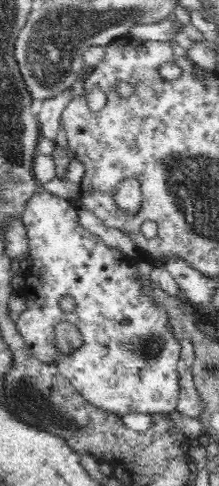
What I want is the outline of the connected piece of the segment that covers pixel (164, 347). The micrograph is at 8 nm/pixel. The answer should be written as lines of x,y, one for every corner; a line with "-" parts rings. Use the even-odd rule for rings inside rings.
42,184
36,189
33,197
26,203
26,210
22,214
22,220
26,230
28,232
28,247
30,247
30,256
32,259
32,265
30,269
23,273
25,286
18,292
25,298
26,308
22,311
22,314
17,316
17,329
28,347
30,353
36,354
41,359
55,360
57,366
57,372
60,372
62,376
68,378
71,385
90,403
96,408
101,408
104,412
114,413
120,416
124,414
132,413
169,413
177,410
177,402
179,399
179,374
177,371
177,364
180,359
181,345
179,338
172,333
170,325
168,325
168,309
164,305
160,305
156,299
148,295
148,291
145,287
154,287
155,285
150,280
142,278
140,272
138,272
138,264
145,260
145,256
137,252
137,255
130,257
124,255
120,250
116,248
109,248
108,244
105,244
98,236
91,234
88,230
82,229
79,224
78,211
70,204
70,200
63,197
56,196
46,191
-
64,296
72,296
74,298
75,308
72,312
65,312
60,307
60,300
-
66,320
70,324
74,324
76,328
81,332
84,344
82,347
74,351
73,354
63,355
55,353
55,346
52,344
52,331
56,328
57,324

